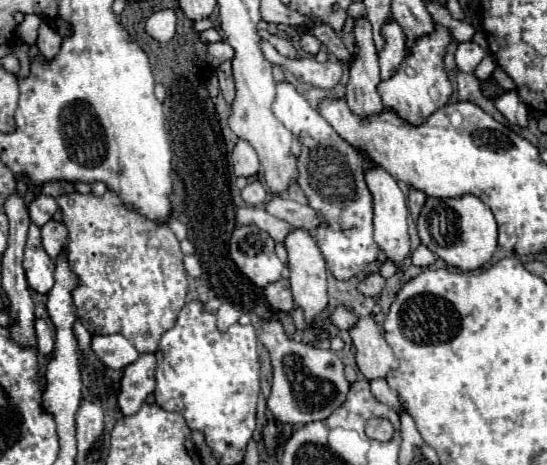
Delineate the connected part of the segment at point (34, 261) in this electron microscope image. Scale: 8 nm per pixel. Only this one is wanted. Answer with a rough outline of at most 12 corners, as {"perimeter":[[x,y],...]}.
{"perimeter":[[29,224],[23,268],[35,292],[55,284],[55,262],[43,250],[39,226]]}

